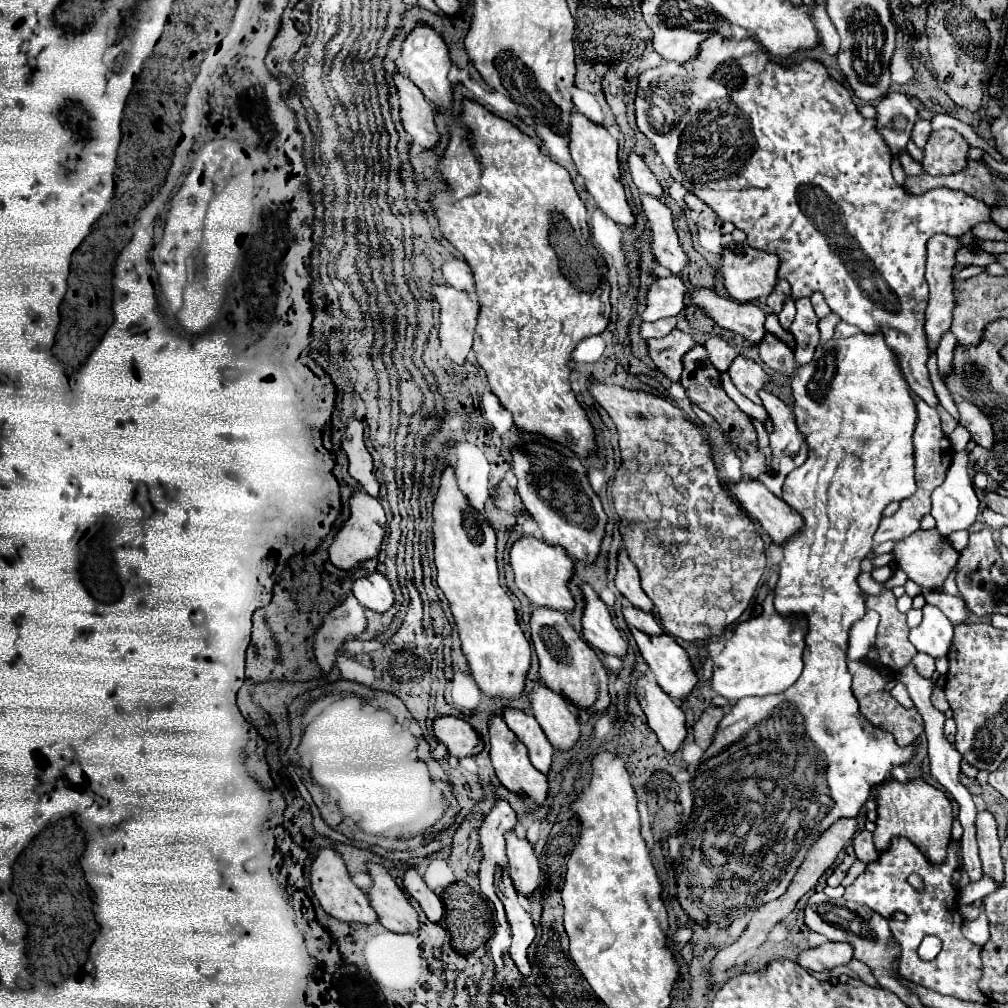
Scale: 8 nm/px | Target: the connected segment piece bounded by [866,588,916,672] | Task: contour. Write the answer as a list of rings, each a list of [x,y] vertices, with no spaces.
[[[884,588],[880,596],[866,596],[866,608],[880,614],[876,650],[880,654],[882,666],[890,672],[900,670],[916,654],[916,648],[908,640],[910,628],[906,626],[906,616],[896,608],[896,596],[890,588]]]

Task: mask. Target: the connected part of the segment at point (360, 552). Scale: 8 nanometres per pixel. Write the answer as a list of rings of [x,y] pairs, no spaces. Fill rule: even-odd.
[[[356,490],[354,496],[350,498],[350,506],[352,506],[352,514],[350,518],[344,522],[344,526],[340,528],[340,532],[336,534],[332,546],[330,546],[330,562],[340,568],[342,572],[350,572],[352,568],[356,568],[362,562],[374,560],[380,554],[380,546],[386,534],[386,514],[382,504],[368,496],[366,492]]]

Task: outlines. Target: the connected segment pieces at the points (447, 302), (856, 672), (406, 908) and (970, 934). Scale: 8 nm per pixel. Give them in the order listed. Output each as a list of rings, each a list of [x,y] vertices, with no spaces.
[[[434,286],[434,296],[442,308],[440,344],[452,362],[464,364],[468,352],[472,350],[472,336],[480,304],[466,292],[452,286]]]
[[[850,660],[848,662],[848,670],[852,672],[854,676],[854,682],[852,682],[852,692],[860,704],[860,712],[866,716],[868,722],[872,722],[874,726],[878,728],[888,728],[894,736],[896,736],[896,743],[900,746],[907,746],[914,742],[922,732],[924,732],[924,720],[922,716],[918,714],[916,708],[904,708],[892,694],[890,690],[886,688],[886,682],[884,678],[880,676],[878,668],[876,666],[870,666],[870,664],[864,664],[862,660]]]
[[[368,864],[374,886],[368,890],[372,906],[380,916],[380,924],[392,932],[406,934],[420,930],[420,918],[412,906],[412,898],[392,878],[392,874],[380,864]]]
[[[984,912],[974,922],[964,922],[962,932],[972,944],[984,946],[988,942],[988,918],[984,916]]]

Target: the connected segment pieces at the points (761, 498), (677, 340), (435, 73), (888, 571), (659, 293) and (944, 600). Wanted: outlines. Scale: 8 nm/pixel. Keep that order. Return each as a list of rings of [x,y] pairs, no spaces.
[[[742,476],[738,484],[730,486],[730,492],[742,504],[742,508],[758,520],[760,528],[770,536],[770,540],[782,546],[786,540],[796,536],[804,526],[802,516],[788,508],[784,500],[776,498],[762,482]]]
[[[674,330],[672,334],[660,338],[660,340],[648,340],[648,348],[650,348],[650,358],[652,362],[658,366],[658,370],[662,370],[672,382],[680,380],[680,372],[682,372],[682,356],[692,350],[696,346],[694,336],[682,332],[682,330]]]
[[[418,24],[410,36],[404,42],[402,48],[402,66],[408,74],[408,78],[424,92],[424,96],[434,102],[438,108],[450,108],[452,106],[452,94],[454,94],[454,86],[448,80],[448,70],[450,70],[450,56],[448,56],[448,48],[444,44],[444,40],[440,38],[438,32],[434,32],[430,26],[426,24]]]
[[[886,564],[886,566],[878,566],[878,568],[872,570],[872,578],[874,578],[878,584],[886,584],[892,576],[894,576],[894,570],[890,568],[890,564]]]
[[[680,276],[658,278],[648,292],[648,306],[644,310],[644,322],[656,322],[660,318],[678,316],[686,306],[688,288]]]
[[[922,590],[922,596],[926,598],[928,604],[940,608],[944,616],[952,622],[952,626],[964,624],[970,616],[970,610],[966,608],[964,600],[958,596],[950,596],[946,592],[934,592],[934,590]]]

